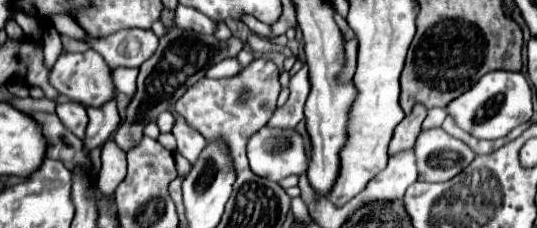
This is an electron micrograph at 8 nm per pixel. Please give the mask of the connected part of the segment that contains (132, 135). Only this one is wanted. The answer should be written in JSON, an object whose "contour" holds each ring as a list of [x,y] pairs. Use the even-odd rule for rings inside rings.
{"contour":[[[170,28],[170,32],[164,38],[160,38],[160,46],[158,46],[156,54],[140,66],[136,94],[132,96],[132,100],[126,108],[124,122],[114,132],[114,142],[124,152],[130,152],[132,146],[138,146],[138,142],[144,136],[146,124],[156,120],[160,112],[170,110],[174,106],[174,102],[180,96],[184,96],[184,92],[206,74],[208,64],[214,66],[216,62],[220,62],[228,56],[236,56],[242,50],[242,46],[244,44],[238,38],[230,38],[226,42],[222,42],[216,36],[202,36],[196,32],[182,32],[182,30]],[[206,50],[210,50],[210,56],[206,56]]]}

